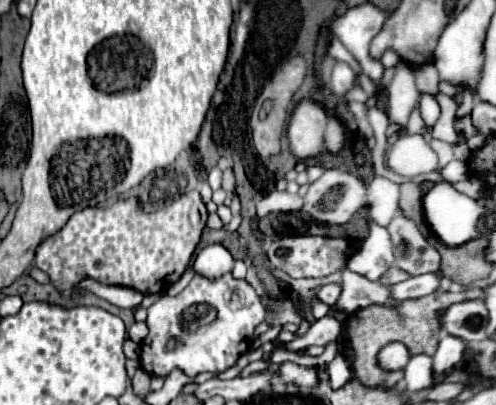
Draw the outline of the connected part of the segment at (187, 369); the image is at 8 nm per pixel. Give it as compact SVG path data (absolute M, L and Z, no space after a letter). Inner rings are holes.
M231 274L213 282L195 276L179 294L165 294L147 308L149 334L141 342L141 368L159 378L175 368L191 378L201 372L225 372L249 350L255 326L277 316L277 304L281 302L269 300L263 304L245 280L235 280Z

